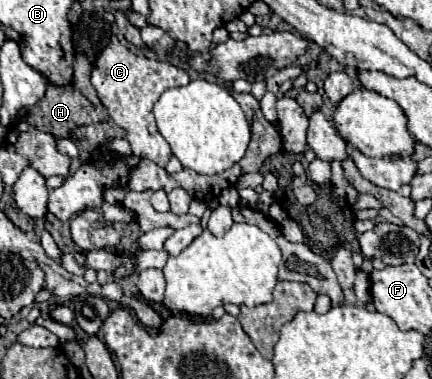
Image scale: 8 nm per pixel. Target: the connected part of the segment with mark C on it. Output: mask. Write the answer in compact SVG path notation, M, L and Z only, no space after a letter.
M112 35L108 45L100 51L92 69L92 85L102 105L106 107L108 115L114 119L116 125L120 125L126 131L126 139L132 147L132 153L136 157L148 157L160 167L168 163L168 159L172 157L172 151L156 127L152 107L164 89L188 85L188 83L190 83L190 75L184 69L172 65L170 61L136 55L134 51L124 47L116 35Z

